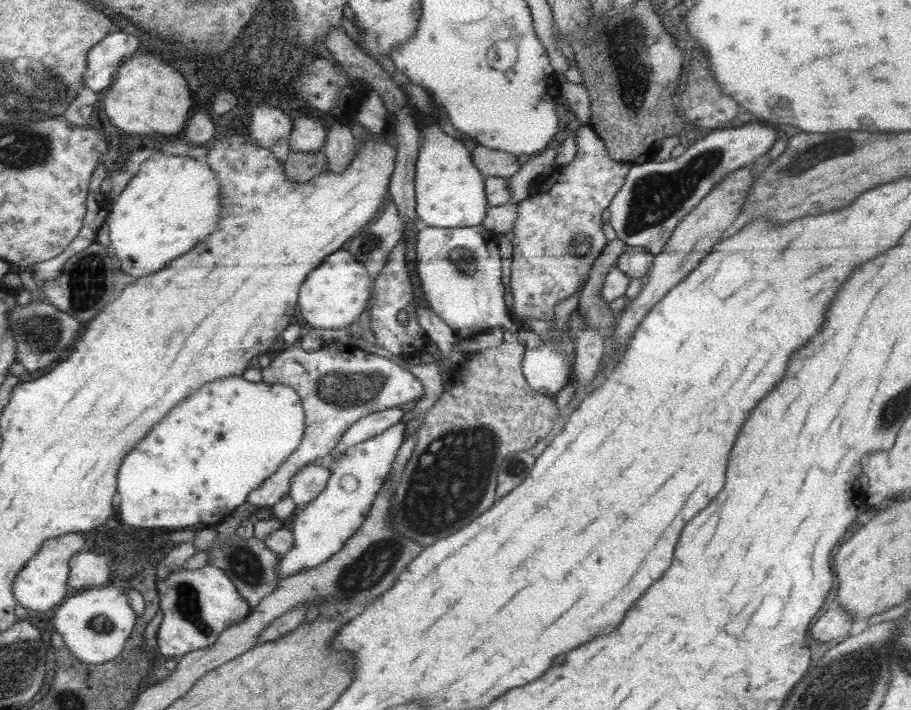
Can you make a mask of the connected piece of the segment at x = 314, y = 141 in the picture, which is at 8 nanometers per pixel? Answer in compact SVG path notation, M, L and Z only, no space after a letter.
M300 116L294 120L288 135L290 151L318 151L324 146L326 132L324 125L314 116Z

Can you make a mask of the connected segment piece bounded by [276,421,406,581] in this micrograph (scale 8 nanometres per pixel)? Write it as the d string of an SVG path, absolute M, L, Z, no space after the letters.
M400 421L374 438L346 448L342 456L327 461L329 479L324 490L292 520L294 545L288 552L279 555L280 561L276 569L278 581L328 562L358 531L370 513L371 503L374 503L378 491L390 474L398 449L404 442L405 428L405 423Z

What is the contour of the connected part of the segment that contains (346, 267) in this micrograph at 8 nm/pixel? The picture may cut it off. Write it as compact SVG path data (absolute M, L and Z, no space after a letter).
M338 249L326 256L314 271L306 276L300 288L300 314L306 321L306 328L318 330L346 330L349 325L359 319L364 312L366 303L370 299L373 282L370 281L367 271L356 261L356 258L347 249Z

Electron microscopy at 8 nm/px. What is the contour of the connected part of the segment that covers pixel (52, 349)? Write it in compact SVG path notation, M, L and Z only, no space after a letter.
M31 300L28 305L14 305L10 309L7 320L9 321L9 330L16 342L15 362L20 362L26 368L26 372L34 372L34 370L46 368L46 366L60 361L67 353L66 348L70 344L75 344L81 334L81 322L45 300L41 300L41 302Z

